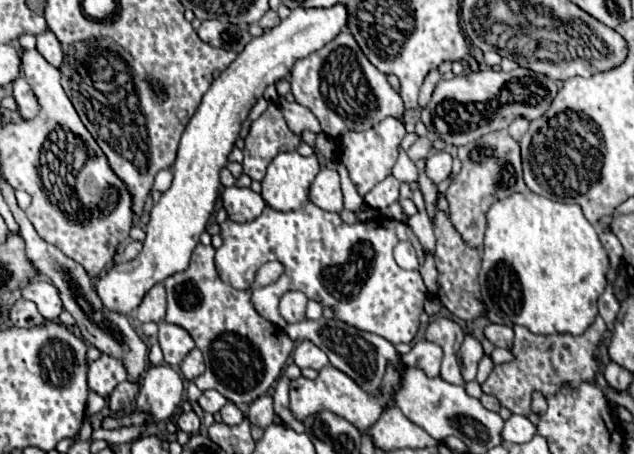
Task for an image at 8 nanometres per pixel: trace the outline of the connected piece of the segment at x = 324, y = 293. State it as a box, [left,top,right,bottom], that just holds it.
[216,202,428,344]

